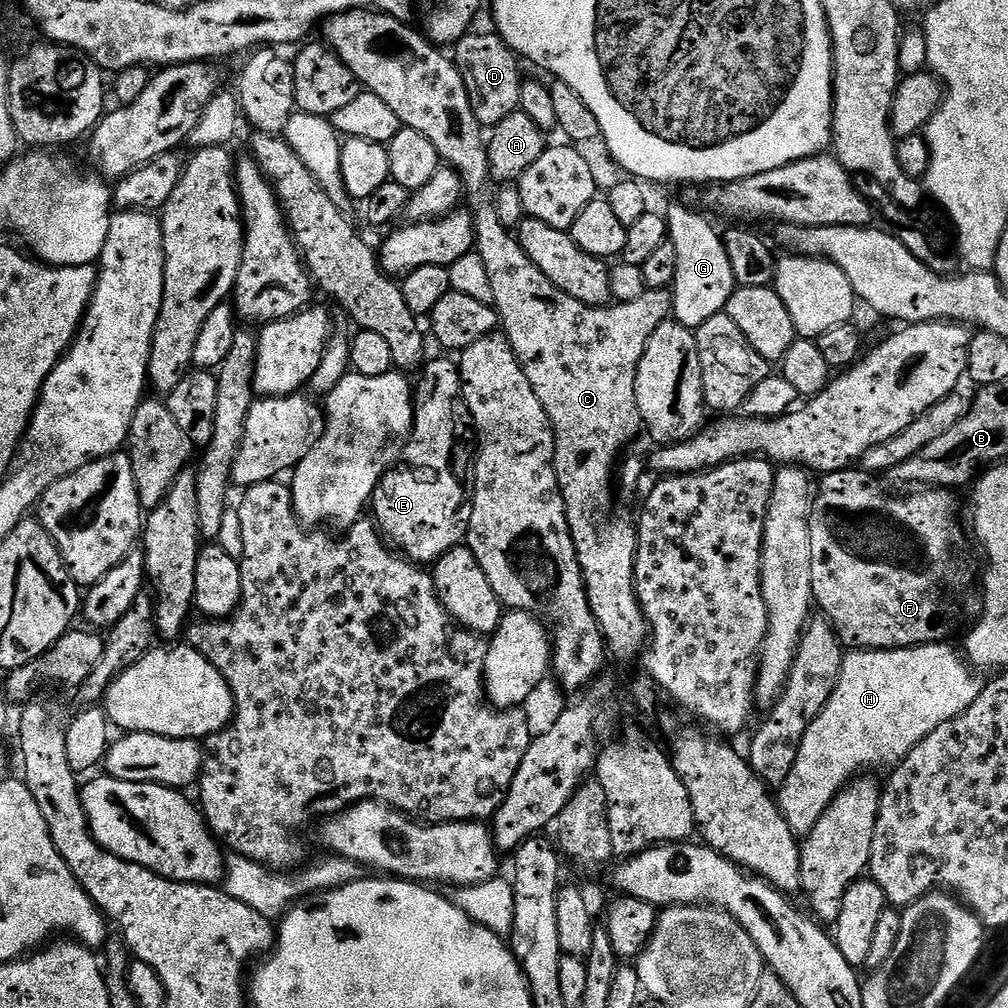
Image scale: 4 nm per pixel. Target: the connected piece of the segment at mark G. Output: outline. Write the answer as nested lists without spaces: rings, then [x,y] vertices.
[[[672,204],[665,211],[665,220],[668,223],[669,241],[677,251],[677,273],[675,282],[672,283],[671,291],[673,319],[690,329],[698,329],[707,318],[712,318],[714,314],[723,311],[737,287],[736,279],[733,278],[730,258],[727,257],[724,240],[721,233],[716,232],[713,226],[700,214],[690,210],[682,204]]]

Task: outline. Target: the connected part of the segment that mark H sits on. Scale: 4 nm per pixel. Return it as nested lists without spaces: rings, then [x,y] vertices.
[[[941,642],[938,644],[919,644],[913,648],[874,650],[873,652],[852,650],[845,655],[842,662],[842,674],[838,678],[838,686],[834,686],[834,694],[830,694],[830,702],[826,702],[822,714],[818,714],[818,718],[814,718],[814,722],[810,722],[810,730],[806,730],[806,738],[802,738],[802,746],[798,750],[798,759],[794,762],[794,770],[790,770],[790,778],[786,778],[786,782],[779,785],[778,788],[780,813],[784,815],[790,830],[796,833],[797,837],[803,838],[807,836],[810,830],[814,830],[814,826],[818,822],[818,818],[822,818],[826,806],[832,804],[832,799],[844,789],[849,780],[859,777],[863,773],[860,772],[863,768],[886,767],[885,769],[887,769],[889,766],[900,764],[908,757],[910,750],[914,750],[914,746],[918,746],[918,742],[922,742],[927,736],[934,734],[934,730],[938,730],[938,726],[942,726],[942,722],[950,722],[954,718],[958,718],[966,710],[970,710],[970,706],[974,706],[974,698],[978,698],[978,694],[984,689],[985,681],[976,677],[979,675],[973,671],[967,659],[957,649],[956,653],[950,645],[951,643]]]

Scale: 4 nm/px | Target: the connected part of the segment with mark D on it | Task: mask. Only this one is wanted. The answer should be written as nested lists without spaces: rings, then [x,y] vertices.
[[[473,30],[454,45],[454,63],[462,74],[462,82],[470,98],[470,107],[473,108],[474,118],[478,118],[481,128],[491,130],[498,122],[502,122],[502,118],[510,118],[510,114],[517,112],[522,83],[521,61],[512,51],[509,41],[502,39],[492,30]]]

